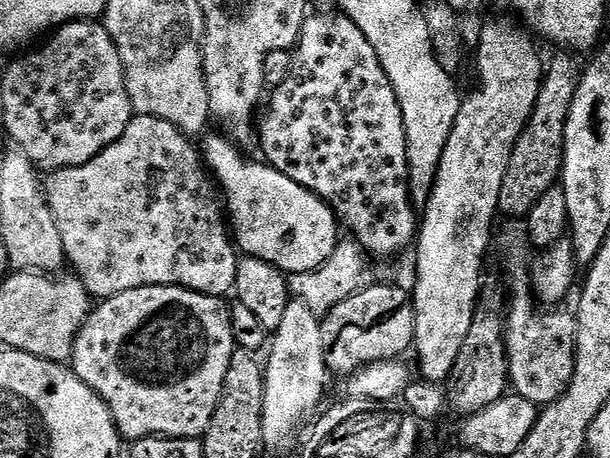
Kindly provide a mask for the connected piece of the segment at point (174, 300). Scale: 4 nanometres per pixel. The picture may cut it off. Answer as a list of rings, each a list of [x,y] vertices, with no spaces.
[[[143,287],[118,293],[91,308],[74,341],[70,366],[112,410],[125,440],[151,435],[200,439],[214,417],[236,349],[232,313],[221,296],[203,295],[184,287]]]

